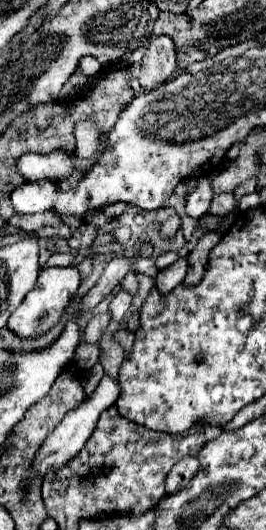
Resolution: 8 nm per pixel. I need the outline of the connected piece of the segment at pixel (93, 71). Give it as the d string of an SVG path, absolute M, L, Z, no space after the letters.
M83 57L81 61L79 61L79 69L83 71L83 75L87 75L87 77L93 77L93 75L97 75L99 73L99 69L101 69L101 63L95 59L95 57Z

